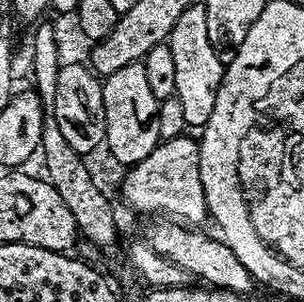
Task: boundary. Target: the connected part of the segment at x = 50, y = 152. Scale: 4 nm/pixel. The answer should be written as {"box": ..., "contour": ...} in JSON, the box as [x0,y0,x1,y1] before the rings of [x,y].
{"box":[30,22,118,253],"contour":[[[39,22],[34,28],[34,37],[30,42],[32,50],[32,81],[40,103],[43,105],[43,131],[40,138],[40,155],[44,157],[46,167],[46,178],[54,185],[65,202],[71,215],[76,221],[76,228],[79,234],[84,236],[100,250],[108,253],[115,249],[118,243],[118,227],[114,209],[109,199],[104,195],[99,185],[94,181],[85,161],[76,150],[72,149],[66,137],[62,136],[62,131],[58,127],[57,119],[53,115],[53,105],[55,96],[55,86],[57,85],[58,73],[61,69],[56,39],[54,37],[53,22]]]}

